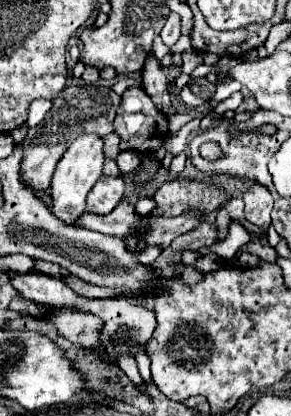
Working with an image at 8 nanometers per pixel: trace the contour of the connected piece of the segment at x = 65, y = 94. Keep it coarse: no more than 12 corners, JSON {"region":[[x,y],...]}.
{"region":[[67,86],[27,130],[19,178],[47,190],[79,134],[113,132],[107,86]]}

